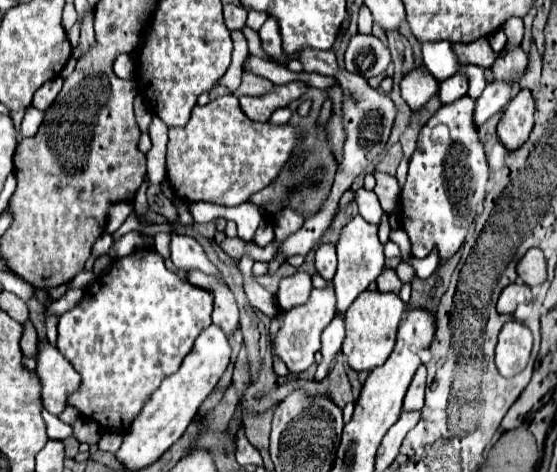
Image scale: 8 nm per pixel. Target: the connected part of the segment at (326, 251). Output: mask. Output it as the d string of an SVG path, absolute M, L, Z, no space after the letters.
M329 243L319 245L319 249L315 251L315 265L317 265L317 273L325 279L325 281L333 281L335 275L335 247Z

